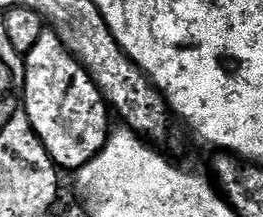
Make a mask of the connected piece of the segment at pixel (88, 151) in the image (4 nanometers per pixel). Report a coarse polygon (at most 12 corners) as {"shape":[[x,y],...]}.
{"shape":[[49,30],[26,61],[26,113],[59,169],[106,144],[102,91]]}

